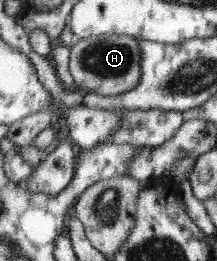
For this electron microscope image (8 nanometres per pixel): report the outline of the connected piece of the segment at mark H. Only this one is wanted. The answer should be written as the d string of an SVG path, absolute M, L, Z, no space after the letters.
M103 35L89 36L83 39L76 39L69 50L69 72L74 77L75 88L84 93L95 93L101 96L117 96L129 92L132 88L138 87L141 82L142 53L138 39L126 35Z

